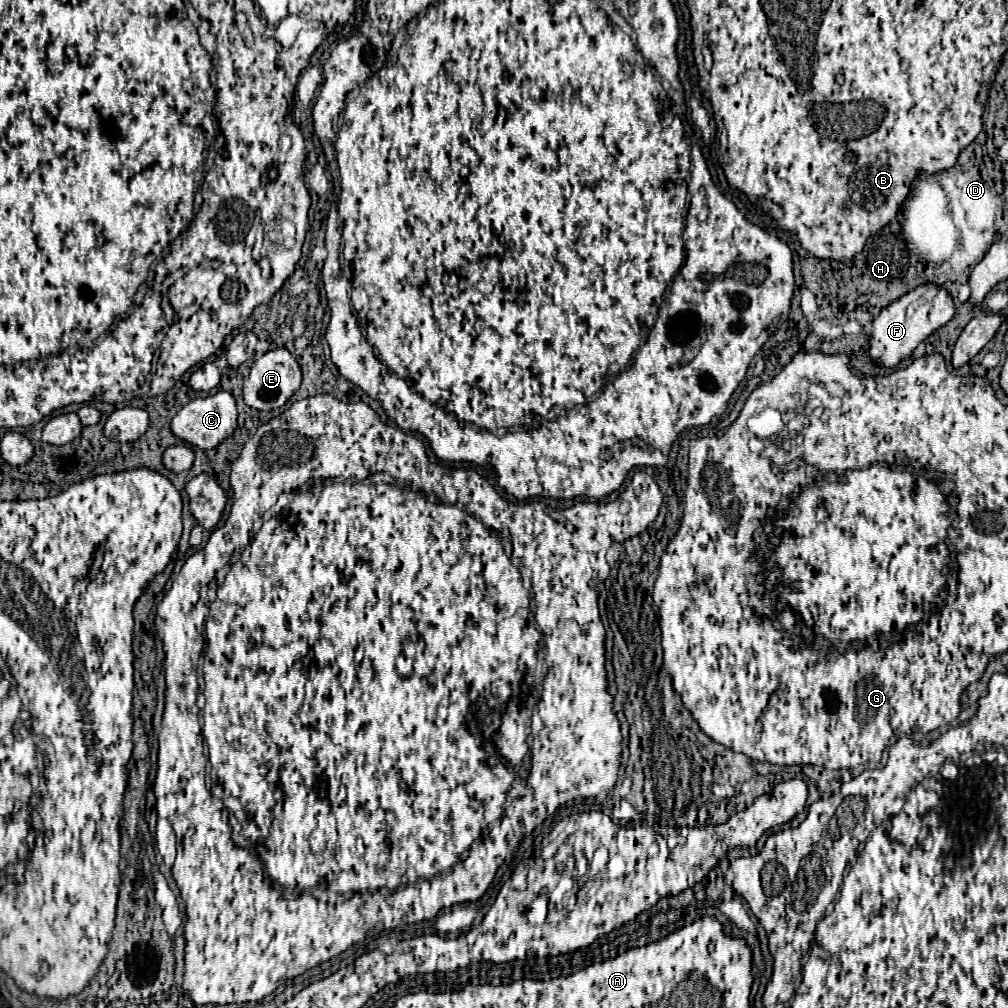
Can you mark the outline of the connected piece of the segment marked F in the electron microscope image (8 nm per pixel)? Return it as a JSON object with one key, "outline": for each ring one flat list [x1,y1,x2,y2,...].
{"outline":[[936,284,918,286,912,292,904,294,900,300,894,300,872,320,868,336,868,358,882,368,894,368,900,360,908,358,922,340,926,340,932,332,944,326,952,316,954,304,944,288]]}

